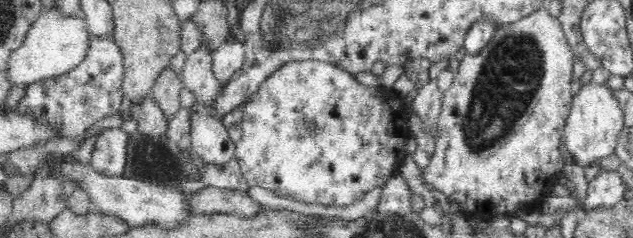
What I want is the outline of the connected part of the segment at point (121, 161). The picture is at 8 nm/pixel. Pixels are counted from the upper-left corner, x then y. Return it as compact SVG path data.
M108 128L94 137L90 162L100 172L122 175L126 161L129 135L122 128Z

